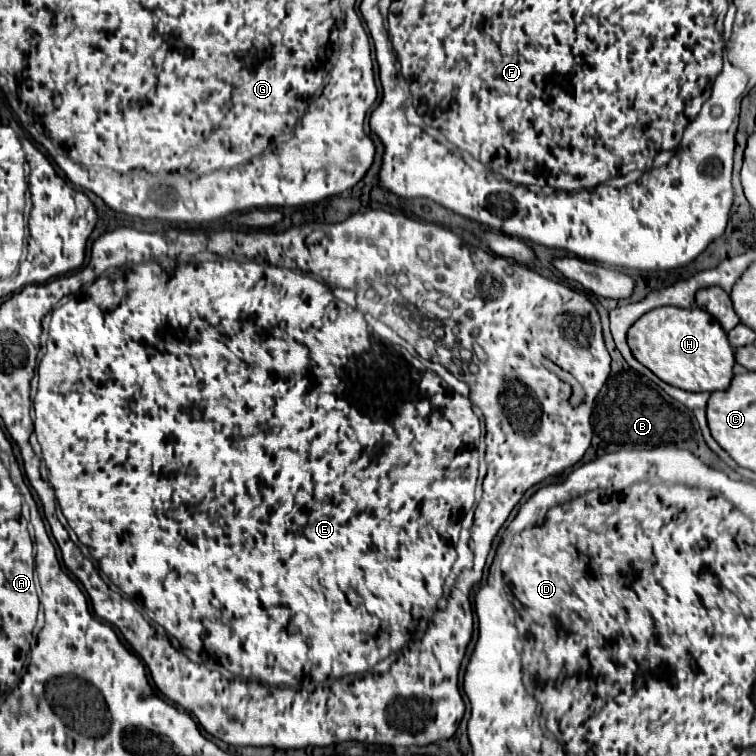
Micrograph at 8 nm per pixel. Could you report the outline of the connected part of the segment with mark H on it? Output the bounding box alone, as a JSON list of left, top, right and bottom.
[628,307,734,391]

